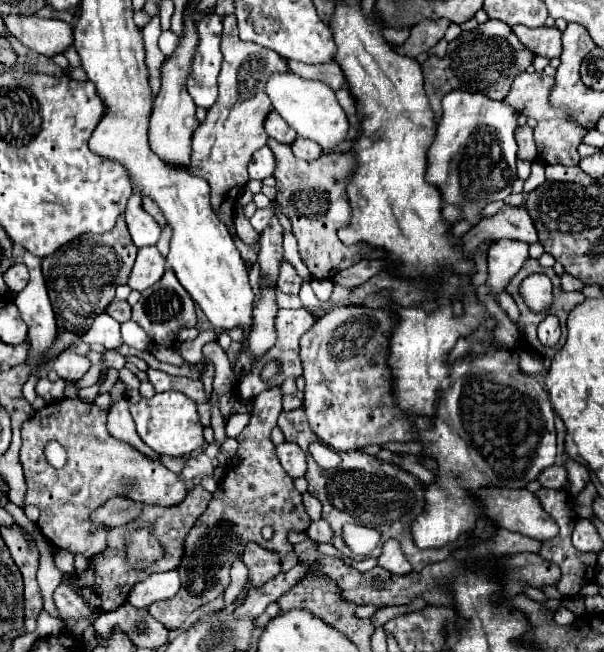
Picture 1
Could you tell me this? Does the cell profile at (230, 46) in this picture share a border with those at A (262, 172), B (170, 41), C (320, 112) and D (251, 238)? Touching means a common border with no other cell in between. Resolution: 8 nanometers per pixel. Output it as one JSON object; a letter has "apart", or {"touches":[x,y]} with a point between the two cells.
{"A":{"touches":[251,158]},"B":"apart","C":{"touches":[265,86]},"D":{"touches":[233,216]}}

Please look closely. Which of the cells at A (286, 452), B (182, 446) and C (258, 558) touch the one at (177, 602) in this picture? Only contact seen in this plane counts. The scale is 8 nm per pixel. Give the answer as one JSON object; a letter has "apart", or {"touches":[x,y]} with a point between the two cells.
{"A":{"touches":[281,464]},"B":"apart","C":{"touches":[265,549]}}

